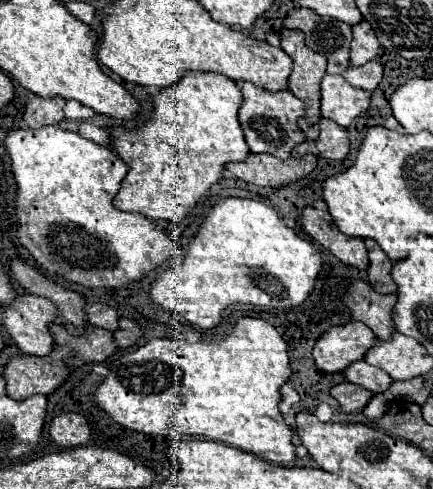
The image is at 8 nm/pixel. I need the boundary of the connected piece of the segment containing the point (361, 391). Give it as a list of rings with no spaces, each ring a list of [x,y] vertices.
[[[342,382],[342,384],[334,386],[330,390],[330,394],[340,402],[340,406],[342,406],[344,412],[364,410],[364,406],[368,404],[368,400],[374,396],[366,388],[360,388],[358,384],[352,384],[352,382]]]

